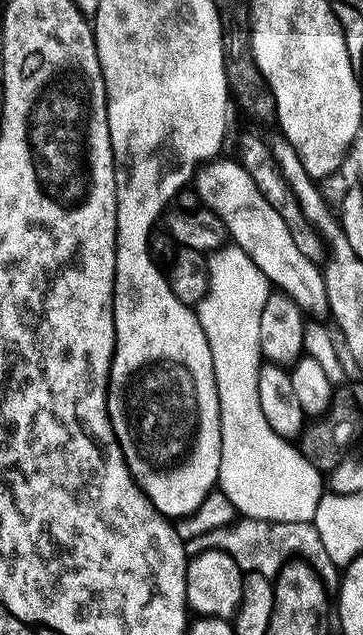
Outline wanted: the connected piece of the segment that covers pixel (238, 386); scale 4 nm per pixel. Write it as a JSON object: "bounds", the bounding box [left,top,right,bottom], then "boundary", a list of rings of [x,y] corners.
{"bounds":[196,246,324,523],"boundary":[[[225,246],[209,257],[210,285],[207,296],[196,308],[198,321],[208,338],[208,346],[212,350],[212,362],[216,366],[216,390],[220,394],[220,426],[222,427],[222,461],[220,462],[220,485],[221,495],[226,497],[227,502],[234,507],[239,517],[248,519],[267,520],[272,523],[308,523],[316,518],[316,510],[320,506],[324,495],[324,476],[318,467],[312,463],[291,441],[280,438],[272,426],[268,426],[268,418],[264,418],[264,409],[260,407],[260,374],[264,367],[262,343],[260,342],[260,322],[264,318],[264,310],[268,306],[268,298],[272,294],[271,282],[261,273],[255,262],[244,252],[235,246]]]}

